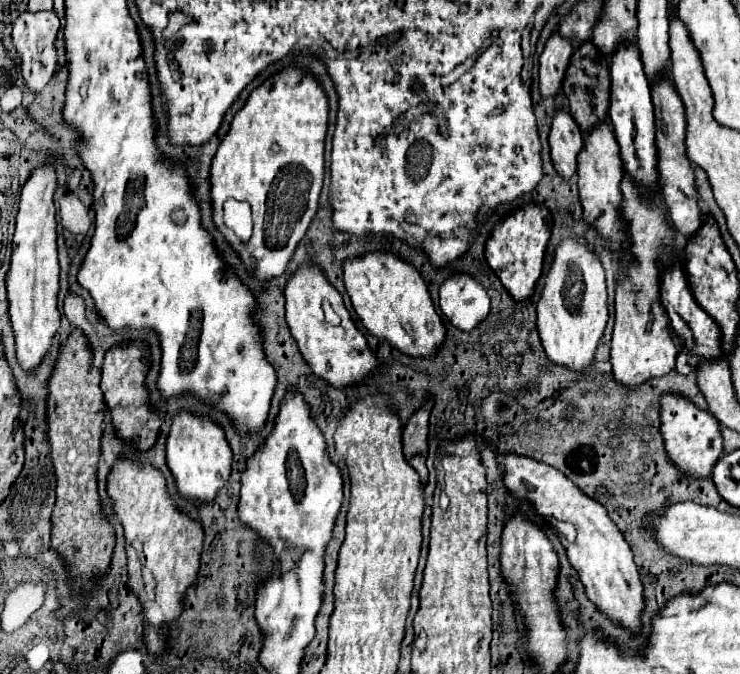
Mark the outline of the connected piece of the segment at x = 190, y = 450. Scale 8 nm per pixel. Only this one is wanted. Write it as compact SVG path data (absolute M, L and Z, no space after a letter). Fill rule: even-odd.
M178 413L172 419L170 435L166 441L168 467L176 479L178 491L190 501L210 501L220 487L228 483L232 449L224 437L224 429L208 415Z

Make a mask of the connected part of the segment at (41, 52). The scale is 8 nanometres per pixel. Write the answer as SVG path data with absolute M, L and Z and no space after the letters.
M24 11L18 15L14 23L12 39L14 39L14 47L18 55L22 57L22 75L24 75L26 87L34 93L38 93L52 79L54 69L58 65L58 51L54 45L58 29L60 29L60 21L54 11L38 11L38 13Z

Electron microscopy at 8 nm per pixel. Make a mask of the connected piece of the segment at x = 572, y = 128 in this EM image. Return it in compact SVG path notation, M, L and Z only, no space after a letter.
M558 109L554 113L548 139L550 139L550 153L556 171L564 179L570 179L576 173L576 165L578 165L576 159L584 141L578 123L574 123L574 117L568 111Z

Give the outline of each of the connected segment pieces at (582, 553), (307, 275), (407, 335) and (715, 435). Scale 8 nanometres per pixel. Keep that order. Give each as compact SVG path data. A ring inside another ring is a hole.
M500 455L498 463L504 469L504 485L516 497L526 497L534 503L536 513L554 517L556 521L570 521L578 531L576 543L568 543L562 539L562 545L568 551L568 559L572 567L578 571L582 585L586 587L586 597L596 605L600 613L604 613L614 625L632 631L638 635L642 631L642 613L646 609L642 595L640 573L634 565L630 545L624 541L620 529L608 517L608 511L588 495L582 495L570 479L566 481L562 473L554 467L534 461L530 457L520 455Z
M302 263L286 281L284 287L284 297L286 297L286 321L292 331L292 337L298 341L298 347L312 367L312 371L326 379L334 387L352 387L360 381L364 381L376 367L376 357L370 351L364 335L358 331L354 325L342 295L336 291L336 287L328 281L324 275L322 267L316 263ZM328 299L336 315L342 319L340 325L330 325L324 319L324 309L322 301Z
M374 251L344 259L342 271L354 311L372 335L390 341L412 357L428 357L440 349L446 333L442 319L434 309L424 277L410 261L394 253Z
M668 393L662 397L662 437L672 463L690 477L708 477L722 455L720 423L708 411L698 409L686 399L680 399L680 395Z

